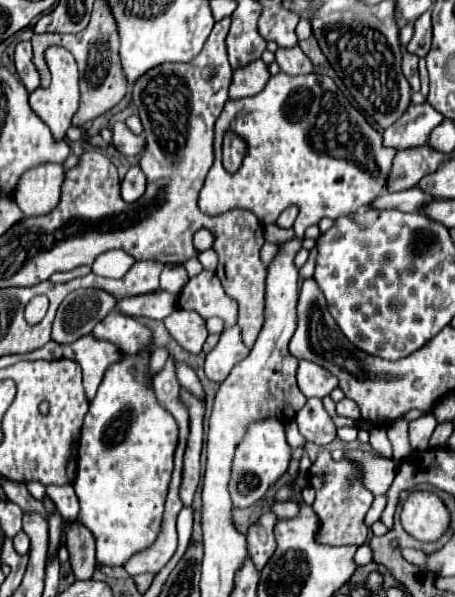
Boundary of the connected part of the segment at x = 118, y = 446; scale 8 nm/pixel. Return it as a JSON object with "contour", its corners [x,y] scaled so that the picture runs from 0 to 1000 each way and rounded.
{"contour":[[[312,590],[308,596],[273,596],[273,610],[251,610],[237,616],[211,667],[198,673],[198,687],[185,704],[176,730],[176,767],[171,767],[171,797],[163,804],[167,831],[176,841],[176,858],[167,874],[180,874],[211,905],[211,938],[229,948],[273,948],[290,925],[308,925],[343,905],[360,834],[369,824],[369,804],[378,794],[378,767],[391,737],[391,714],[374,690],[365,690],[343,663],[338,650],[321,643],[330,593]]]}

